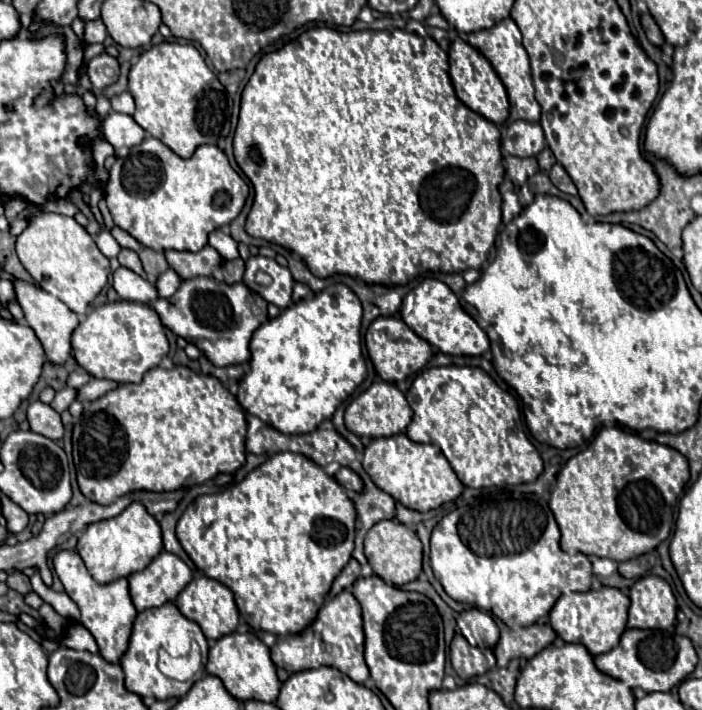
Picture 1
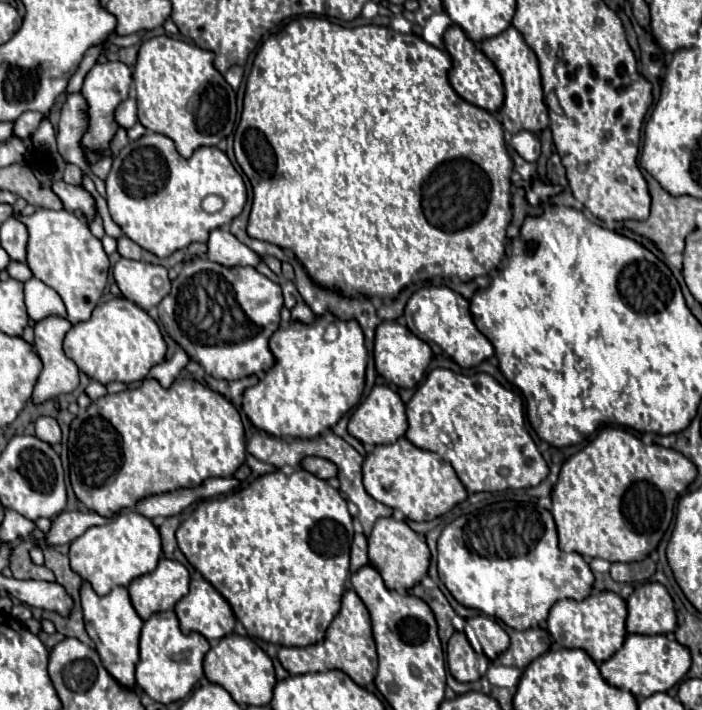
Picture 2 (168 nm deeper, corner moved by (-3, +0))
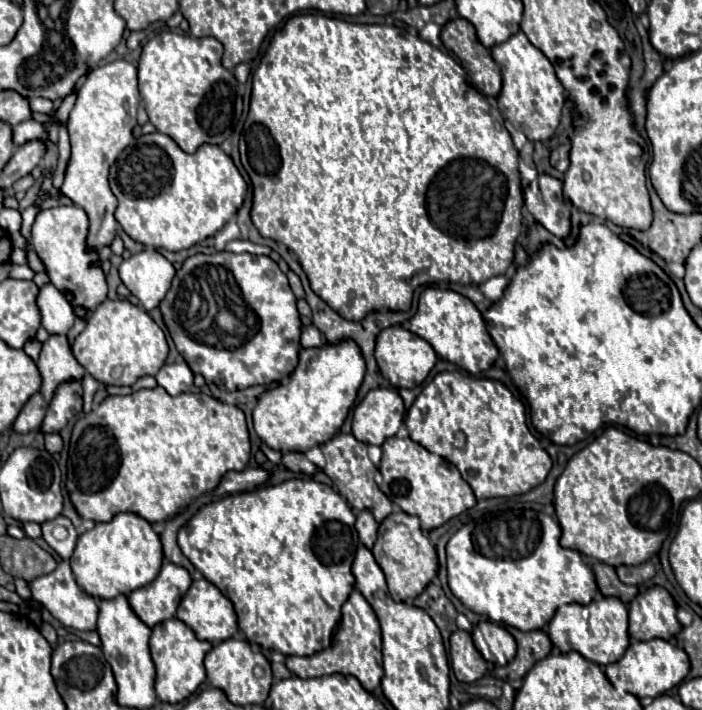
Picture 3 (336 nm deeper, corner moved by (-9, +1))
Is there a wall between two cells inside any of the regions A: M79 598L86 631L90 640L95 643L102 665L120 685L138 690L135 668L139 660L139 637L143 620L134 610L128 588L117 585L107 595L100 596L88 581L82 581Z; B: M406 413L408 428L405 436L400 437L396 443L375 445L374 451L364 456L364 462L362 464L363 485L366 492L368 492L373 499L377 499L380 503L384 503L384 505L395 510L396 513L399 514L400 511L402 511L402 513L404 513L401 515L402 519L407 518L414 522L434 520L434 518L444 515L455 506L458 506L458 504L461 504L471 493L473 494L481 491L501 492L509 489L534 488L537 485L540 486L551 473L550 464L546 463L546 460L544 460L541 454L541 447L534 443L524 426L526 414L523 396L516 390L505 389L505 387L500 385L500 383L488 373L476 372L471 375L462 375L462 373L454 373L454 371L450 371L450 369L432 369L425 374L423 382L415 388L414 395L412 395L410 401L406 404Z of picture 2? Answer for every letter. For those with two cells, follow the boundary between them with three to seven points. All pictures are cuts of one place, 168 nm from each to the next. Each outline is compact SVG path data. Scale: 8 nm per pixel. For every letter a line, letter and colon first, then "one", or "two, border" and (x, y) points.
A: one
B: two, border (405, 435), (414, 445), (433, 450), (444, 458), (469, 493)

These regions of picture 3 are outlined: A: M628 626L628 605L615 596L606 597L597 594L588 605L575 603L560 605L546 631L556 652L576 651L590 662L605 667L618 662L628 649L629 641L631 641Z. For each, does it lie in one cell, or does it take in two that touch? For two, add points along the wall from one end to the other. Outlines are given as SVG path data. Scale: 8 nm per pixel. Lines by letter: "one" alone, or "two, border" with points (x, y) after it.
A: one

